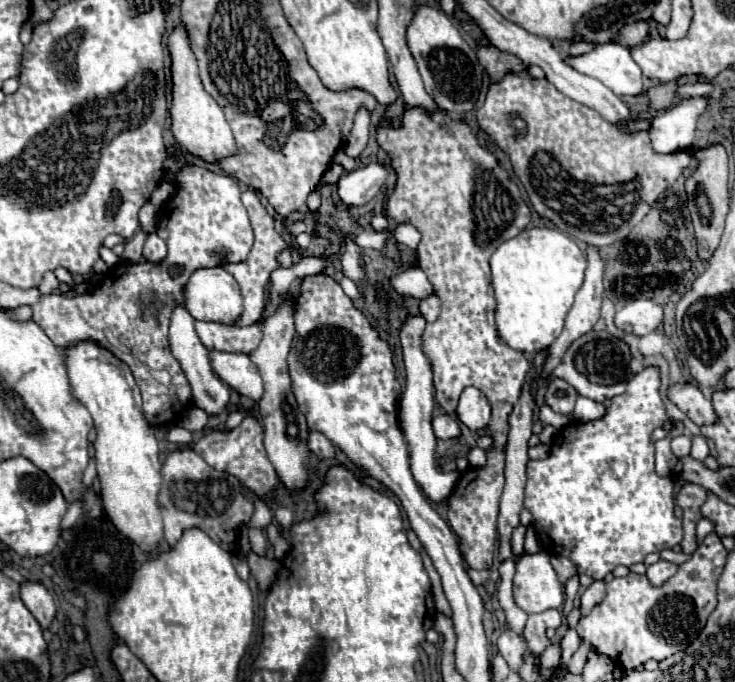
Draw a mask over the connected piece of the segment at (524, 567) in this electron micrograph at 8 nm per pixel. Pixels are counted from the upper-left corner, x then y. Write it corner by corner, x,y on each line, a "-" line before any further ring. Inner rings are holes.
545,552
539,554
523,554
517,562
517,572
513,580
513,600
515,604
525,610
527,614
537,614
545,612
549,608
559,608
563,606
563,584
557,580
557,574
549,562
549,556

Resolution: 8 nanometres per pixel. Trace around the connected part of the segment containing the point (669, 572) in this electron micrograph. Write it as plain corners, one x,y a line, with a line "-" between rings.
659,560
657,564
653,564
653,566
647,568
647,578
651,580
653,586
659,586
659,584
667,582
675,572
677,572
677,564
673,564
673,562
665,562
665,560

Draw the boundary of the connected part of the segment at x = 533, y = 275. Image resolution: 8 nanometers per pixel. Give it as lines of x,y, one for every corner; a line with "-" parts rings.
527,228
503,242
491,256
495,288
495,324
499,338
521,352
537,354
557,340
565,316
583,284
587,260
577,242
555,228

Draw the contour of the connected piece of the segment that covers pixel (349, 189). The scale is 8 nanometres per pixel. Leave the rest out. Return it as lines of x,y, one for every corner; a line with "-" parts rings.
371,162
359,170
351,170
339,178
339,198
347,206
363,206
379,194
391,172
389,164

